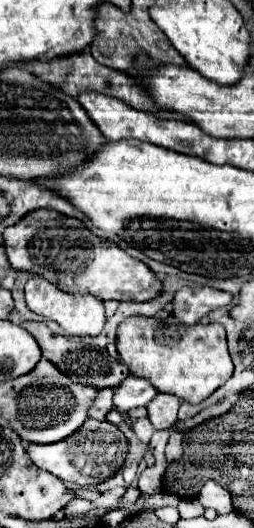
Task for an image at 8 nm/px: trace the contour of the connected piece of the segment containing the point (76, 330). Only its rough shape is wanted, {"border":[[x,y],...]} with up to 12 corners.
{"border":[[33,275],[25,301],[67,335],[101,333],[105,309],[93,295],[65,293]]}

